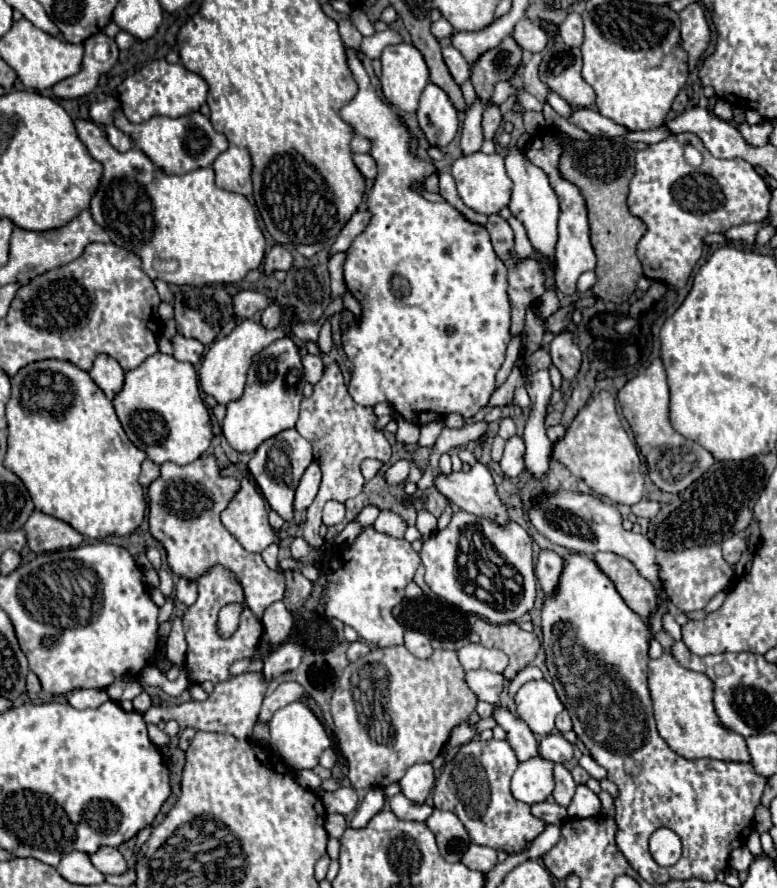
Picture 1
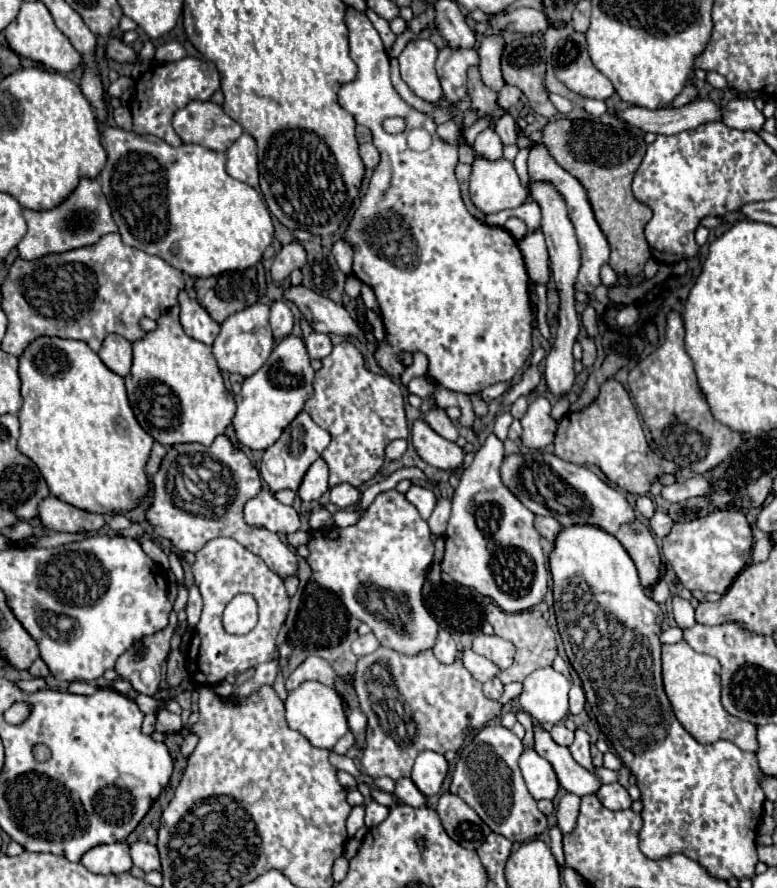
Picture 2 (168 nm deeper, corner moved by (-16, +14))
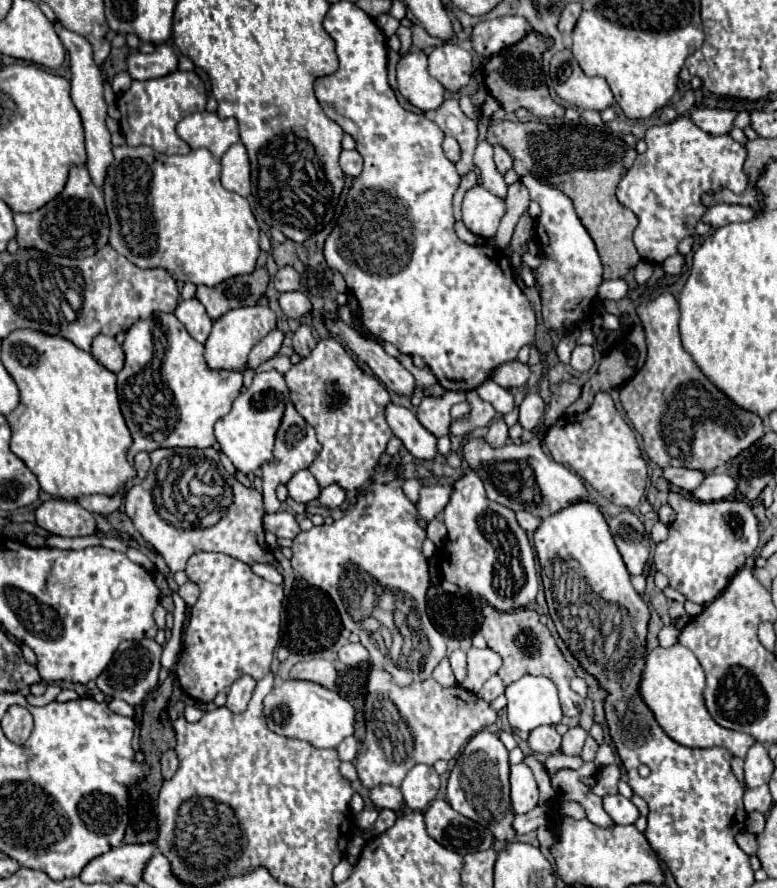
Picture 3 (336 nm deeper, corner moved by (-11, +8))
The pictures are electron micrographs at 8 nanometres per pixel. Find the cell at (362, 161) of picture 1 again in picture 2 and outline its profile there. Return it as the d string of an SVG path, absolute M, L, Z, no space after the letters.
M372 142L360 144L360 156L362 156L364 166L370 168L370 170L374 170L378 166L378 162L380 162L380 152L378 152L378 148Z

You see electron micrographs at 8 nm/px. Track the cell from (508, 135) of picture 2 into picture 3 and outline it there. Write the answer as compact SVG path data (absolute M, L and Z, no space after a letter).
M495 146L495 158L493 160L495 160L495 166L497 166L497 170L501 174L505 174L507 170L511 170L511 166L513 166L513 160L507 154L507 150L505 148L499 148L499 146Z

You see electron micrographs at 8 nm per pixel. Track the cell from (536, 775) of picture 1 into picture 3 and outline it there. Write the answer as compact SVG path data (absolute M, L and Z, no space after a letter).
M515 764L511 766L511 808L513 814L525 814L533 810L539 802L539 790L533 778L533 772L527 764Z

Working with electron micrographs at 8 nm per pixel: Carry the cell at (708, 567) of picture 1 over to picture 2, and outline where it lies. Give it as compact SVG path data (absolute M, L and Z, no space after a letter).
M714 512L692 522L674 524L672 532L664 538L662 554L672 564L678 582L688 590L720 592L724 594L734 578L750 564L752 528L742 512Z

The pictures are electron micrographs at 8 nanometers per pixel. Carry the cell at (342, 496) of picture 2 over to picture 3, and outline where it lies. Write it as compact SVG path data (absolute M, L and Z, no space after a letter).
M337 484L321 488L321 494L319 494L319 504L321 506L333 510L333 508L339 508L343 502L345 502L345 490L339 488Z

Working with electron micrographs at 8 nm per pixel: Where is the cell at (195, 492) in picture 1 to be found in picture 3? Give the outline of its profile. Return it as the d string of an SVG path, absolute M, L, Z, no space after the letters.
M159 448L149 456L151 468L147 472L147 478L141 484L131 486L125 496L125 514L131 518L139 534L163 556L171 572L183 570L189 556L197 552L219 552L245 564L275 562L275 556L269 550L263 534L261 494L255 488L243 486L235 476L231 476L223 468L219 452L215 448Z

